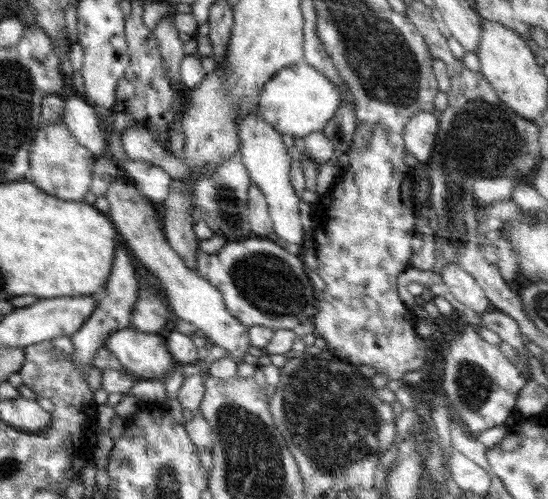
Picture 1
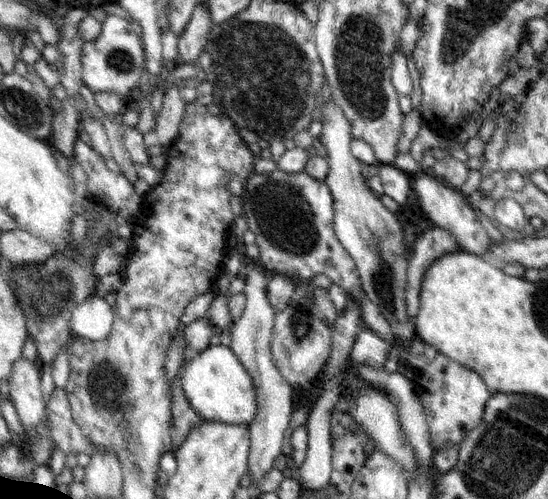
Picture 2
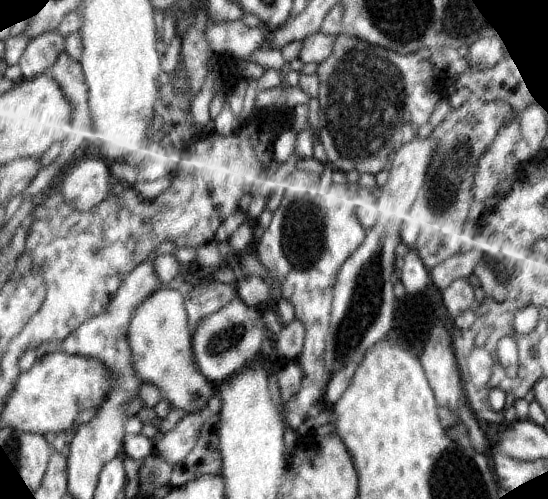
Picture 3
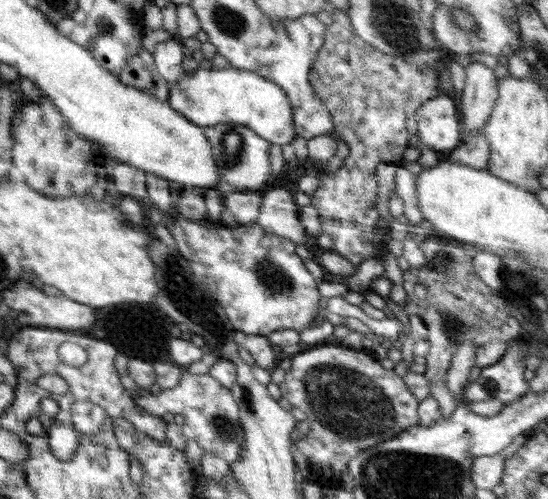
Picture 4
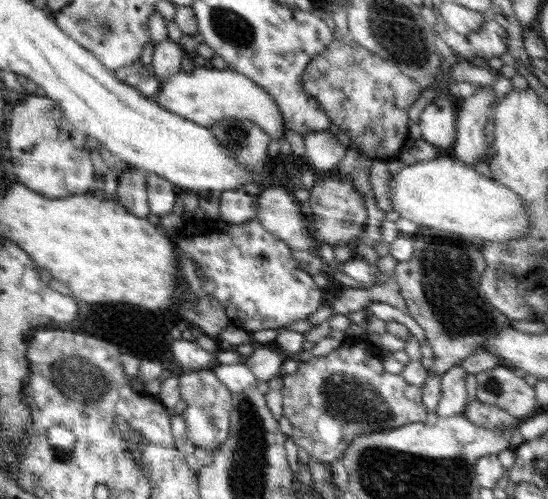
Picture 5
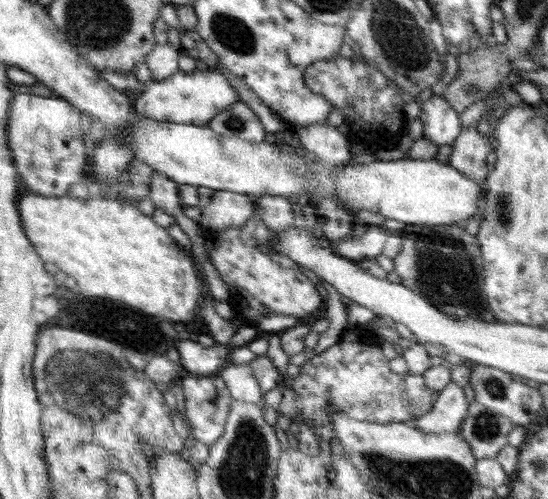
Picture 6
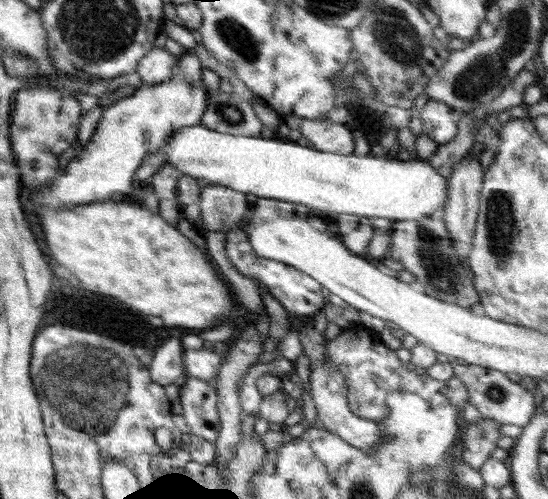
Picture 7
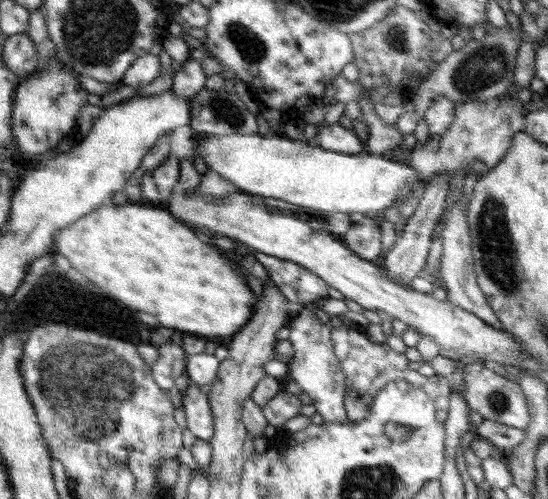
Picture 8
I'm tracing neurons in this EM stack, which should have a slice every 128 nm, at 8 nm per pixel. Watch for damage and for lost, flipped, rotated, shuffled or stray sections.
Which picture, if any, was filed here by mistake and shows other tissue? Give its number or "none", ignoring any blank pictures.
none

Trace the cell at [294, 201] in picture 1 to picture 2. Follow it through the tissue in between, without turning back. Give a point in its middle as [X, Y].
[251, 334]

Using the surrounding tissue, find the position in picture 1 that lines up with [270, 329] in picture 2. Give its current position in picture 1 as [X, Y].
[254, 173]

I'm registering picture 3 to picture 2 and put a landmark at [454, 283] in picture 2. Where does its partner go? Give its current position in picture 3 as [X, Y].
[396, 390]

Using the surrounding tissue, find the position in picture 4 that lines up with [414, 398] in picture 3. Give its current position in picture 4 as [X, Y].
[76, 283]

